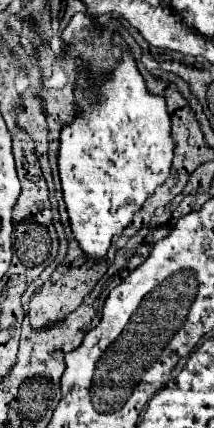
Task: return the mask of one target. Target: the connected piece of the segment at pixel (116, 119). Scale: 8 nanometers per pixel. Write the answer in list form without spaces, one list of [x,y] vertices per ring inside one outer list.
[[[115,35],[113,41],[123,45],[123,59],[99,87],[101,97],[97,103],[91,103],[93,89],[85,73],[79,75],[77,93],[81,117],[73,125],[63,127],[59,149],[59,177],[71,229],[79,247],[93,259],[105,257],[111,237],[121,233],[145,199],[163,185],[175,147],[165,99],[147,91],[145,79],[137,71],[135,59],[123,39]]]

